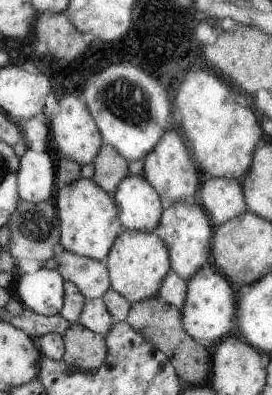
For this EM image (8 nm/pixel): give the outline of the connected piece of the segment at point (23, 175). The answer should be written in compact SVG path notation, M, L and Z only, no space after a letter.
M30 148L20 157L17 178L18 194L28 202L52 201L55 196L56 166L47 151L36 152Z

